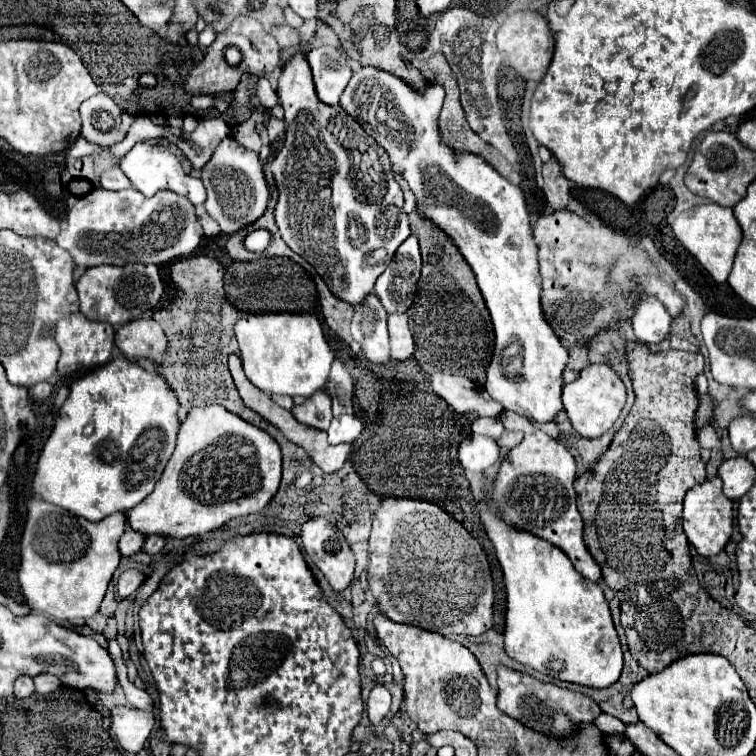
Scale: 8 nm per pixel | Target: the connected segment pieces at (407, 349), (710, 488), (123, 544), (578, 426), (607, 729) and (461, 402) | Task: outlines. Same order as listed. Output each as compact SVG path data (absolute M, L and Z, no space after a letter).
M405 313L389 315L389 337L391 337L391 355L393 359L409 359L415 351L413 333L407 323Z
M719 477L707 479L701 485L695 485L685 495L685 509L683 509L683 529L689 543L697 549L703 557L719 555L731 539L733 533L733 501L723 495L723 483Z
M127 529L127 531L123 533L123 537L119 539L119 553L121 553L123 557L131 557L131 555L135 555L135 553L141 551L143 541L145 541L145 535Z
M589 365L581 375L563 387L563 407L569 415L573 429L585 439L597 439L607 433L617 421L625 405L625 385L609 365Z
M601 713L593 723L599 727L601 733L625 733L625 723L607 713Z
M437 373L431 377L433 391L443 397L455 413L473 413L477 417L499 417L503 405L499 405L491 395L485 391L483 385L469 381L463 375L447 375Z

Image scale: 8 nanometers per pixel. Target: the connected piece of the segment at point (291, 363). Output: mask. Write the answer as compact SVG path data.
M243 313L235 323L235 337L241 349L241 363L247 379L261 391L273 395L311 397L323 389L333 353L323 337L321 323L311 313Z

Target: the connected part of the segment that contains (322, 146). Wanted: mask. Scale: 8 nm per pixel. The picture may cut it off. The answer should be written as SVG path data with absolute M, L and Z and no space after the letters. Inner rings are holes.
M295 53L283 65L277 95L285 111L287 137L283 149L271 161L271 173L279 191L275 223L283 241L317 269L335 297L349 305L359 305L373 293L377 277L387 269L397 247L411 235L409 217L403 213L403 193L393 179L389 155L341 107L327 107L319 101L311 79L311 67L303 53ZM377 249L385 251L383 259L377 257Z

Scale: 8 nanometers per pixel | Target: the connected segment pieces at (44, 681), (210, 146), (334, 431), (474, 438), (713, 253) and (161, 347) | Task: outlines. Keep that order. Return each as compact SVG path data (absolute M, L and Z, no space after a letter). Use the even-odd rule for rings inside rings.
M39 673L39 675L35 677L35 691L41 693L41 695L53 693L59 685L61 685L61 681L59 681L59 677L55 677L53 673Z
M201 119L199 127L193 133L165 127L163 135L183 151L193 169L203 169L203 165L217 149L219 141L229 135L229 127L223 119Z
M341 415L333 417L331 427L329 427L329 443L339 445L339 443L353 443L363 431L363 423L353 417L353 415Z
M471 435L459 447L459 461L469 471L485 471L499 461L499 445L487 435Z
M705 203L705 205L695 205L693 209L683 211L677 221L673 223L673 235L675 239L707 269L707 273L717 281L725 283L731 267L733 267L733 257L735 251L741 243L741 227L733 215L731 207L721 207L717 203Z
M141 317L127 325L121 325L115 333L115 345L123 351L127 359L133 361L137 361L139 357L147 357L161 363L167 351L165 333L151 317Z

